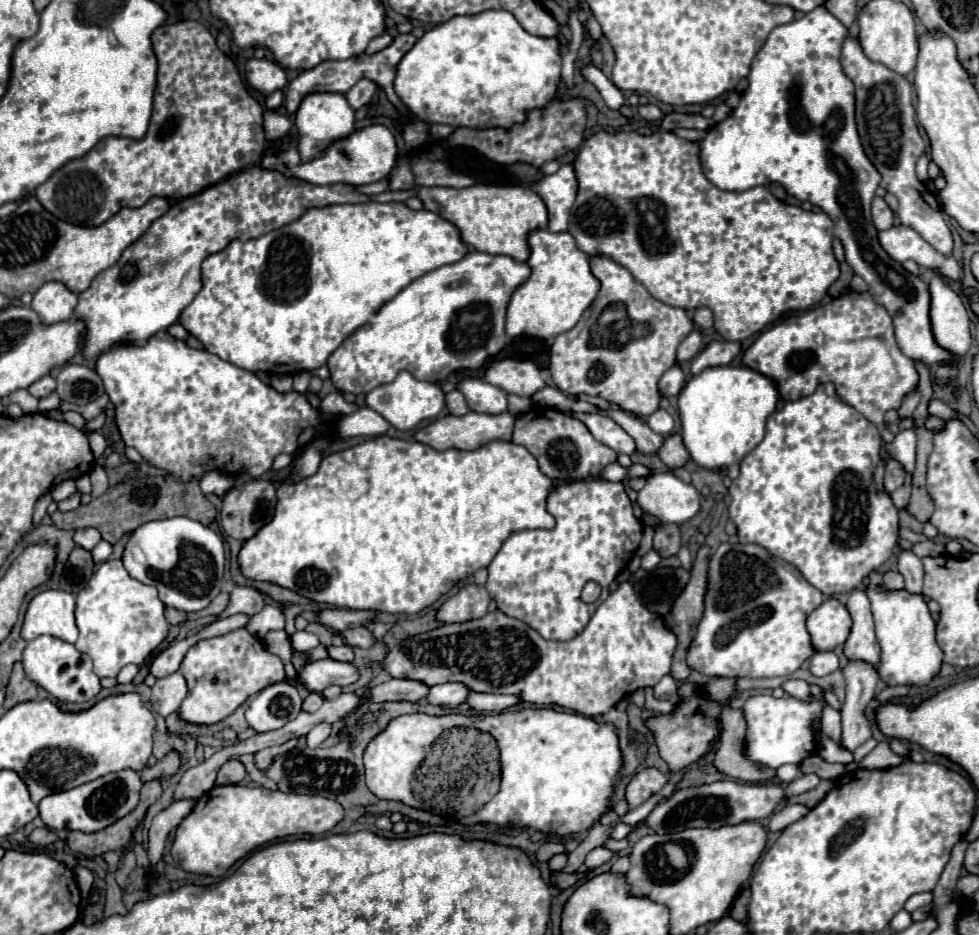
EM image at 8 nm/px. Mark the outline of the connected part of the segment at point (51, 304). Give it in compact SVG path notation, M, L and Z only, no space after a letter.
M47 282L35 294L31 308L43 318L43 322L61 322L69 320L77 306L77 294L71 292L61 282Z

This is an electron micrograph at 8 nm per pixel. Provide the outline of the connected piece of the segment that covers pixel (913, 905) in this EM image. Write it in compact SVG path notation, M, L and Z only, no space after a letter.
M932 892L914 894L907 899L904 909L909 913L912 913L916 909L926 906L931 902L933 902Z

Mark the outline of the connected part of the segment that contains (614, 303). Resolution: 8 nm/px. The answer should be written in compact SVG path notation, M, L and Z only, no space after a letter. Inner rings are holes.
M591 256L589 266L601 282L599 298L585 310L581 320L569 332L559 334L551 346L549 370L559 390L569 396L601 396L621 410L641 418L659 408L657 382L665 370L677 364L677 348L693 330L693 320L683 308L673 308L649 294L631 272L605 256ZM613 312L613 316L603 314Z

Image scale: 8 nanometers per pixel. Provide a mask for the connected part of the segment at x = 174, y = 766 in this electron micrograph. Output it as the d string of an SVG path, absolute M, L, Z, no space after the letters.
M173 752L173 754L167 754L161 762L157 762L155 766L147 766L143 768L139 774L141 778L147 782L147 780L167 780L171 778L175 772L179 770L179 756Z

